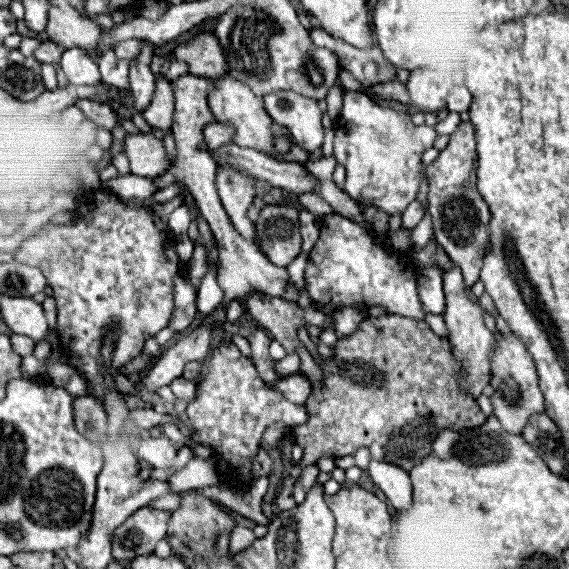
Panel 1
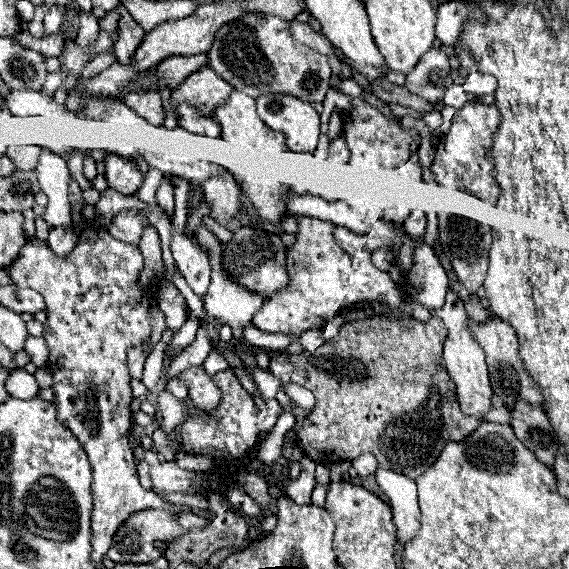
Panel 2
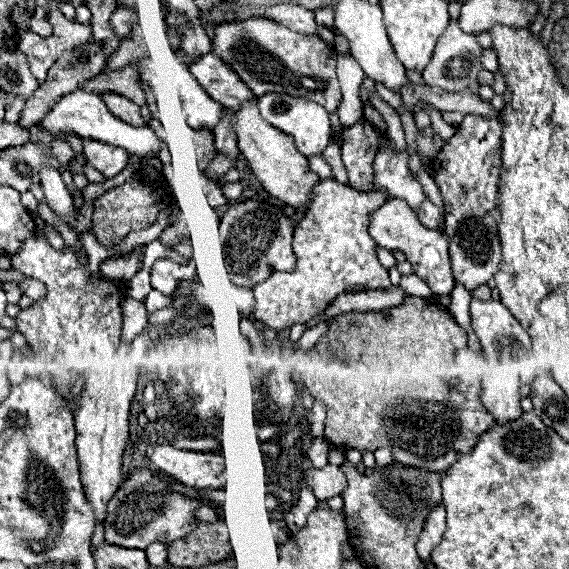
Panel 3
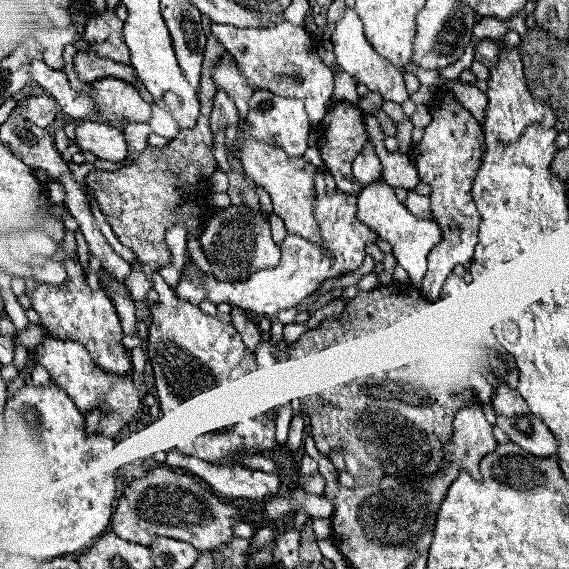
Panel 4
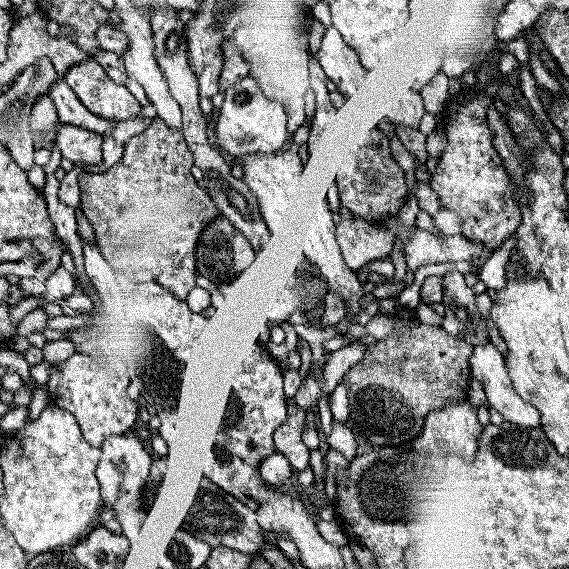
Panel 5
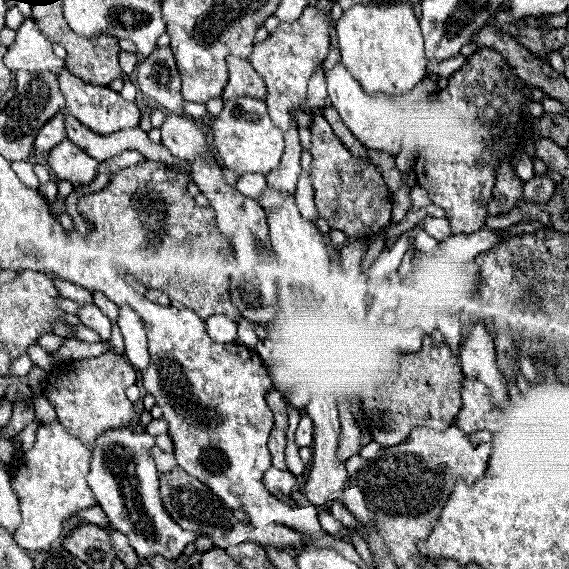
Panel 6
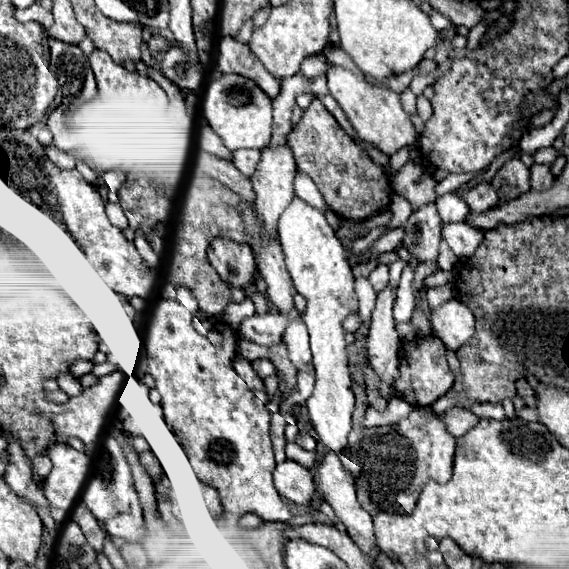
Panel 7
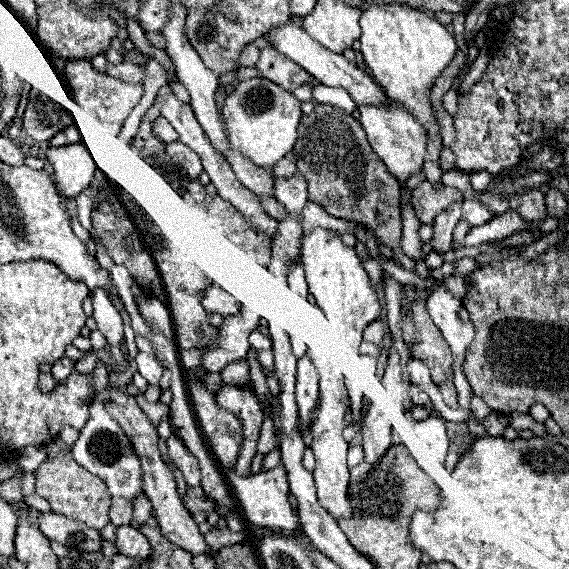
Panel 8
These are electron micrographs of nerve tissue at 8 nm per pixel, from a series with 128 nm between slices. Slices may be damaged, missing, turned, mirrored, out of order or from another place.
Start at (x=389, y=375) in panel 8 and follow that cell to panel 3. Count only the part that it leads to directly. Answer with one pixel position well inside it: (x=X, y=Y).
(x=466, y=173)

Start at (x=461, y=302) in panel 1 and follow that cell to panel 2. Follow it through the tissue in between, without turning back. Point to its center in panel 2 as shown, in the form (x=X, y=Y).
(x=465, y=360)

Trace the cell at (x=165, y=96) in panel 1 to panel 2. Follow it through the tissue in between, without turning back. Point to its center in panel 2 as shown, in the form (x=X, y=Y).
(x=149, y=104)

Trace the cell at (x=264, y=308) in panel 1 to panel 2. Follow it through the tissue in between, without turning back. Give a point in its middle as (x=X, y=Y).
(x=382, y=387)

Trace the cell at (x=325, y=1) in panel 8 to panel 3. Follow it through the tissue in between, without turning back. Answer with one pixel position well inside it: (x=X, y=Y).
(x=269, y=58)

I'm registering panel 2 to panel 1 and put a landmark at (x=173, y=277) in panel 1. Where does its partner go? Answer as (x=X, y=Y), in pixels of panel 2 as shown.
(x=165, y=298)

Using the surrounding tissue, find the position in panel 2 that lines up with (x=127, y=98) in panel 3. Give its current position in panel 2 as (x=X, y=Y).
(x=139, y=95)

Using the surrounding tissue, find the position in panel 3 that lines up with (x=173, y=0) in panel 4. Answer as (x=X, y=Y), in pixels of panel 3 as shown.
(x=174, y=0)

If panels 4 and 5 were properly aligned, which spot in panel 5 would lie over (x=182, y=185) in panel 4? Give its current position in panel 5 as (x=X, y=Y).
(x=166, y=177)

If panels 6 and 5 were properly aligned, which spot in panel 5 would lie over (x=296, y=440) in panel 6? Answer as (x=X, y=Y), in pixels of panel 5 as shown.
(x=306, y=434)

